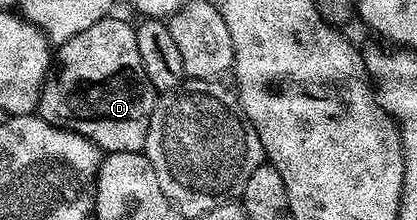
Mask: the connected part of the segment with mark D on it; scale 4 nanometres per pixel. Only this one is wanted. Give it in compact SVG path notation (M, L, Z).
M116 16L103 17L59 46L61 69L40 92L38 115L54 127L71 129L92 141L105 154L138 153L146 143L158 94L146 79L133 22Z

